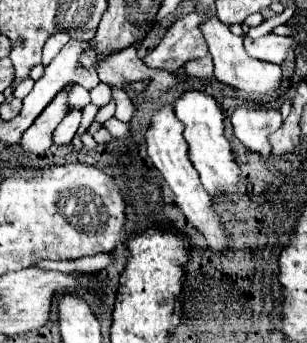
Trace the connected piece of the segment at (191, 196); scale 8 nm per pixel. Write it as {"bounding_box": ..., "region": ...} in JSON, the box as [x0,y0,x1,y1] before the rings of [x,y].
{"bounding_box":[145,105,229,255],"region":[[[163,105],[149,121],[149,129],[145,133],[145,141],[147,141],[147,153],[149,159],[153,161],[153,165],[163,173],[167,185],[171,187],[171,191],[175,193],[175,203],[183,209],[187,221],[191,221],[207,239],[209,247],[221,255],[229,237],[223,229],[223,225],[219,223],[219,217],[213,213],[211,209],[211,195],[203,189],[201,181],[199,181],[199,173],[195,171],[195,167],[191,165],[189,159],[189,147],[183,139],[183,125],[181,121],[175,117],[173,107],[171,105]]]}

